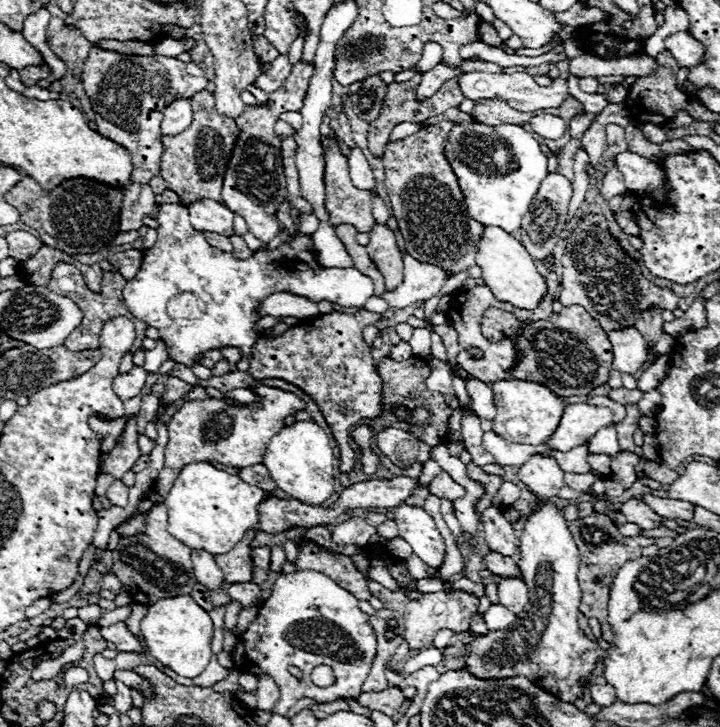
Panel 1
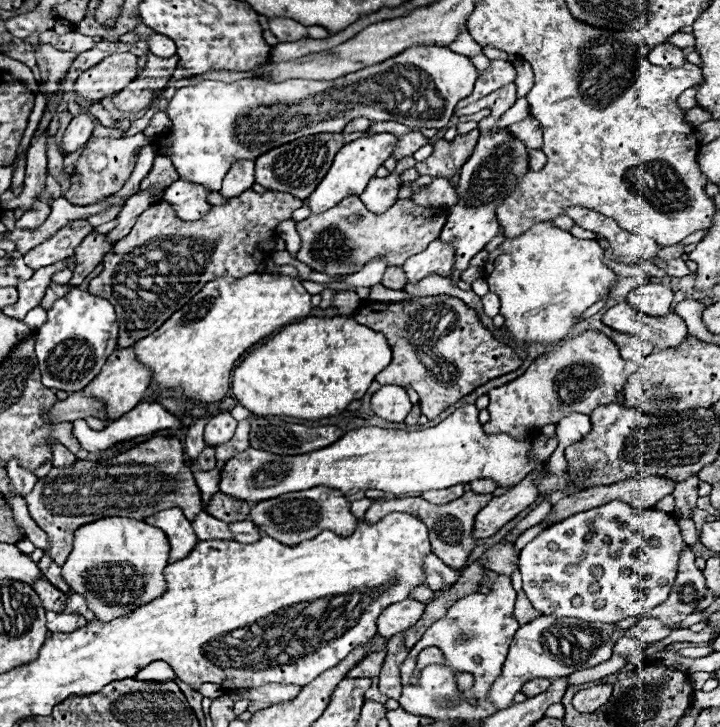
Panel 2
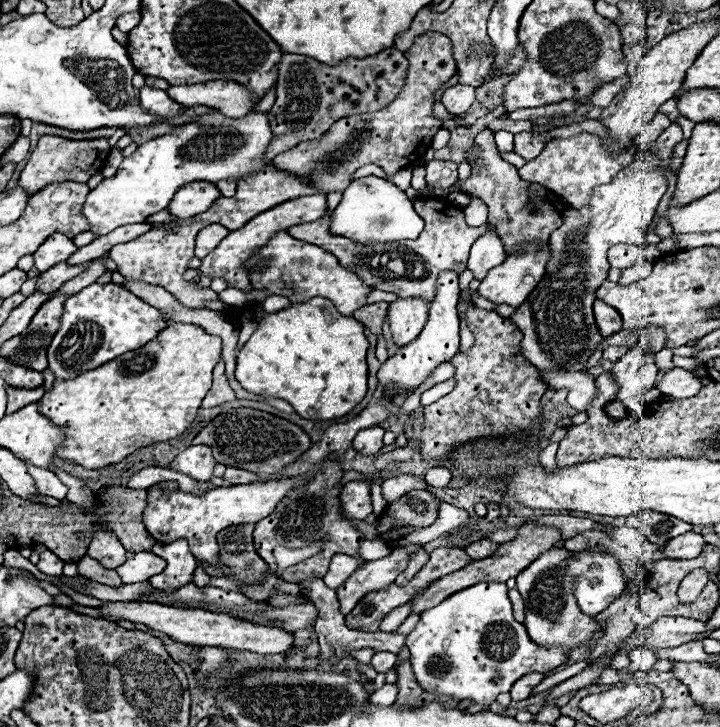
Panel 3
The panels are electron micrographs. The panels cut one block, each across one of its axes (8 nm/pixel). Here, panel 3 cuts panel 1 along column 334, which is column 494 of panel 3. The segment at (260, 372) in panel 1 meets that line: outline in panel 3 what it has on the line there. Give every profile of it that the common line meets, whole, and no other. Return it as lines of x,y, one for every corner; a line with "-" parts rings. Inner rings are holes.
472,302
468,304
466,322
468,322
472,334
476,336
476,342
468,352
456,354
450,360
450,364
454,364
454,368
456,368
456,374
454,374
456,386
442,400
424,406
426,424
424,424
424,430
420,432
420,454
428,466
444,466
444,468
452,470
452,462
448,462
450,452
464,444
470,444
474,440
514,436
520,432
528,432
528,434
534,432
534,438
530,438
530,442
538,442
542,436
540,398
546,392
546,388
538,380
538,370
522,354
520,354
520,358
516,358
520,352
522,332
508,318
502,318
500,314
496,314
492,310
476,308

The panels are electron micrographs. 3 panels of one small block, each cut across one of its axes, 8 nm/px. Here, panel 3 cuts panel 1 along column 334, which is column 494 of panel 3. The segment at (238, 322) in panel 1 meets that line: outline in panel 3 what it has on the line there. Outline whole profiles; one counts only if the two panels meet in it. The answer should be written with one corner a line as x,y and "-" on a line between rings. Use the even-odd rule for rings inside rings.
544,244
540,250
534,246
528,246
526,252
522,252
522,254
510,254
504,264
500,264
498,268
492,268
488,272
488,276
478,286
478,294
494,304
510,304
510,306
518,308
528,298
532,288
536,288
536,284
542,280
542,276
546,272
548,256
550,256
548,244

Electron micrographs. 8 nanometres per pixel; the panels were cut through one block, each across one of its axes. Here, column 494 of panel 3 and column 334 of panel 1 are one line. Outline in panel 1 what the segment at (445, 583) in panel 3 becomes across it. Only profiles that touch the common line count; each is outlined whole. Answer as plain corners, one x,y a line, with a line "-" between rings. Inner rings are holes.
302,540
298,544
298,558
294,560
294,566
296,570
314,570
314,572
326,574
342,588
358,596
358,600
370,598
368,582
364,574
354,566
350,556
330,552
312,540

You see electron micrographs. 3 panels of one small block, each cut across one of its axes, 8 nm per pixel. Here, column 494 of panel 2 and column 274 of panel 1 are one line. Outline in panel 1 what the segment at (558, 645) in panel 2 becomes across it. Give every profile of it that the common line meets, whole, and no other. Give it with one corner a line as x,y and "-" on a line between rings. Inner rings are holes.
256,676
256,680
258,680
258,688
256,688
258,710
274,708
278,698
280,698
278,684
274,684
274,680
270,680
270,676

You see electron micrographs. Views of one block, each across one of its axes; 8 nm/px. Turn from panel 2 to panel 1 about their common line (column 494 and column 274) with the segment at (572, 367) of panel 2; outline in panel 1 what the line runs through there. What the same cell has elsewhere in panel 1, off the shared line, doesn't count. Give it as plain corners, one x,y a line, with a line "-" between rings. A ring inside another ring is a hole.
256,386
250,388
260,396
258,402
246,404
246,406
230,406
226,400
218,398
204,398
204,400
190,400
186,402
168,422
168,446
166,446
166,462
160,470
154,486
160,492
160,502
164,500
164,494
168,488
172,488
178,472
182,466
194,462
194,460
214,460
224,466
232,468
244,468
250,464
260,464
266,452
268,440
282,430
284,418
296,414
298,410
304,410
304,400
300,400
296,394
290,394
286,390
276,390
268,386

